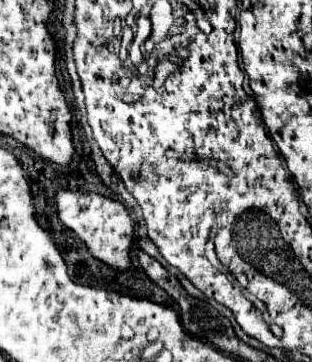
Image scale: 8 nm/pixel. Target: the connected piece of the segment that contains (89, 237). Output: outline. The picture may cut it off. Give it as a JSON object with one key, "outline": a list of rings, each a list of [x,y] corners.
{"outline":[[[59,190],[55,196],[59,220],[71,228],[89,248],[93,258],[109,264],[109,268],[127,272],[131,268],[131,246],[133,246],[133,218],[127,208],[111,198],[93,192],[69,192]]]}

